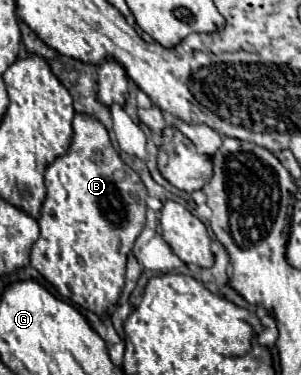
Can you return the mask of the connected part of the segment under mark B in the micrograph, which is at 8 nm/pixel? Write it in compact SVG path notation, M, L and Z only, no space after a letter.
M87 113L73 117L73 141L65 155L57 157L45 169L47 197L41 207L41 235L31 247L31 265L71 303L93 313L105 313L115 305L125 285L125 263L137 235L145 225L147 189L141 177L113 149L107 129Z

